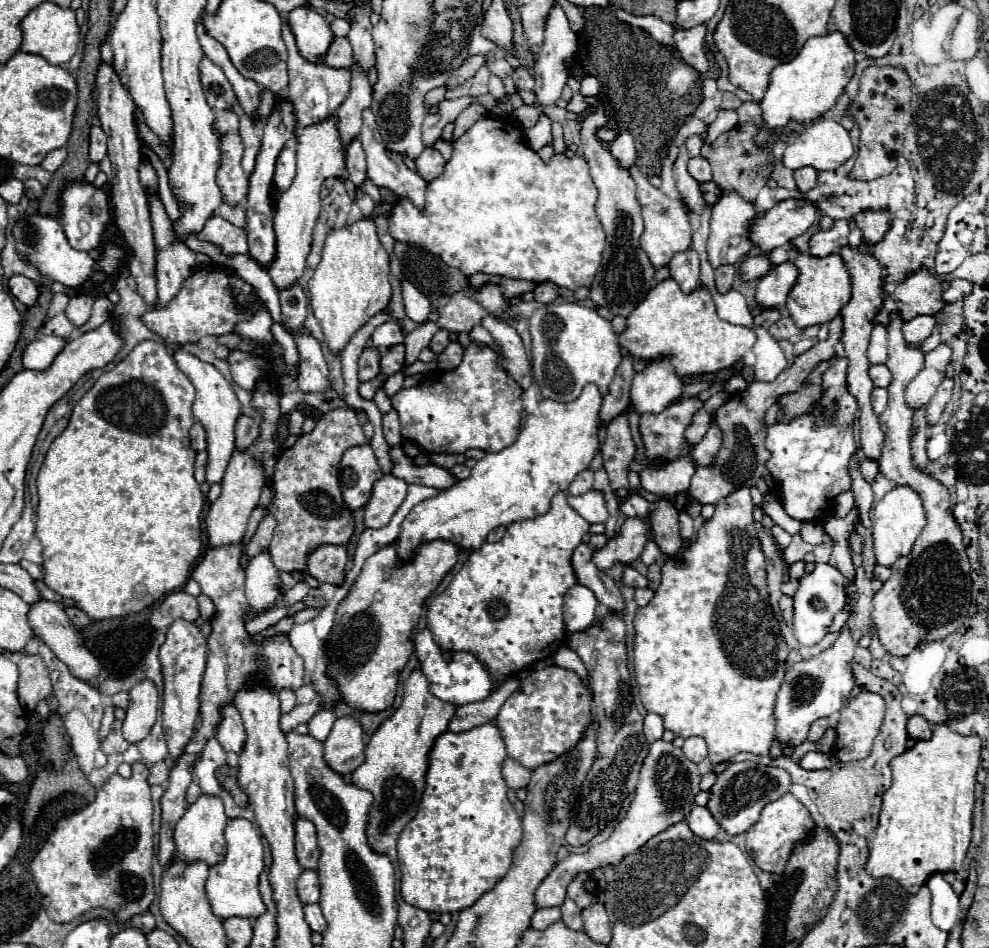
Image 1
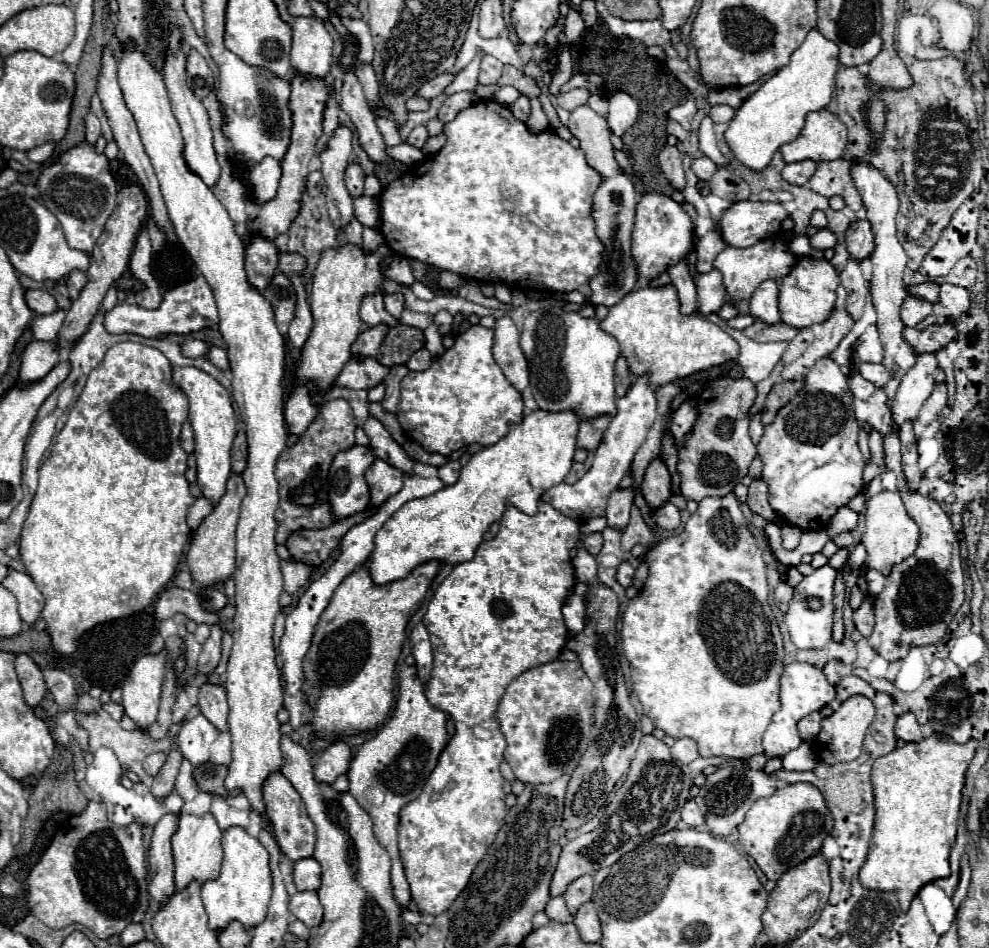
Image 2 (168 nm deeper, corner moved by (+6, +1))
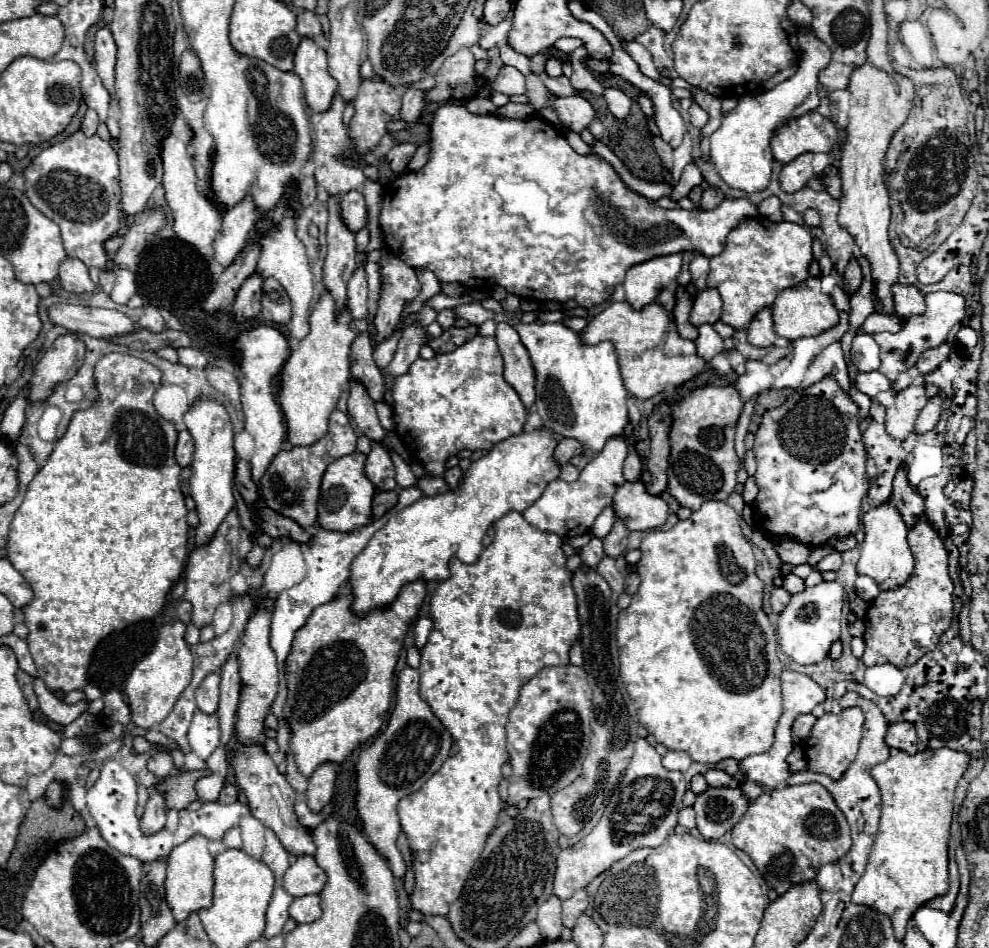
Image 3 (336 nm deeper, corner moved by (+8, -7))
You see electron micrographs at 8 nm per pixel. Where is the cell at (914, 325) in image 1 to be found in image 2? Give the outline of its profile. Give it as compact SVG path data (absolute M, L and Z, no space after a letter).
M907 295L907 299L901 305L901 321L907 327L915 327L929 313L931 313L931 303L925 299L919 299L915 295Z

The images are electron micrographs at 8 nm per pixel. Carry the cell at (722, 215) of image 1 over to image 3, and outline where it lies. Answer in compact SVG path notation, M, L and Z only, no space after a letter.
M697 253L695 255L695 259L691 261L691 281L695 283L695 287L701 291L701 289L705 289L707 285L705 285L705 279L707 279L707 273L709 273L709 257L705 257L705 255L701 255L701 253Z

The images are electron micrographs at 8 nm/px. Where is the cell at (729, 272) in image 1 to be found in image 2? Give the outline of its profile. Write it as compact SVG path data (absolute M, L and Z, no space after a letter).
M713 269L711 273L699 275L699 279L697 279L697 299L699 299L697 311L701 315L719 313L719 309L727 301L727 291L723 287L723 279L721 279L721 273L717 269Z

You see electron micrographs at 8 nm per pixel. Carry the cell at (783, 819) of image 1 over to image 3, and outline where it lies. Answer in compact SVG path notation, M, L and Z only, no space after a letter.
M817 783L795 785L795 787L787 785L781 791L775 789L775 791L761 793L755 801L751 801L747 815L733 827L731 835L733 835L733 845L751 857L751 861L755 863L757 871L763 875L767 885L775 889L779 895L785 893L793 883L815 879L817 869L823 863L837 861L851 847L851 833L843 813L835 807L835 801L827 793L827 789Z

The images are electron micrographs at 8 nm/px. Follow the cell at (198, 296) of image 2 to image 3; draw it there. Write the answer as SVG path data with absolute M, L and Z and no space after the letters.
M55 303L49 307L49 319L51 323L61 325L73 333L87 333L99 339L113 339L137 331L129 315L111 309L93 309L93 307Z

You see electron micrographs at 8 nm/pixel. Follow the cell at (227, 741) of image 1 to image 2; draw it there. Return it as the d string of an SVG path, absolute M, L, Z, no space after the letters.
M205 681L199 687L199 709L201 713L217 725L221 731L227 731L227 693L225 687Z

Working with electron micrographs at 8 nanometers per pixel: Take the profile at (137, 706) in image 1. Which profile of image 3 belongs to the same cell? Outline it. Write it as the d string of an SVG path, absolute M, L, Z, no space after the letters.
M175 621L173 625L163 625L159 629L159 637L153 651L143 661L139 661L135 669L129 673L127 683L125 683L125 693L129 699L133 725L143 727L143 729L159 725L171 713L177 697L189 685L193 659L183 639L183 633L185 633L185 625L181 621Z

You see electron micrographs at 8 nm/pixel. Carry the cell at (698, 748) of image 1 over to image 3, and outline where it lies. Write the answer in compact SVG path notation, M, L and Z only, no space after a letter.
M669 751L663 757L663 767L671 771L687 771L691 765L691 757L687 751Z

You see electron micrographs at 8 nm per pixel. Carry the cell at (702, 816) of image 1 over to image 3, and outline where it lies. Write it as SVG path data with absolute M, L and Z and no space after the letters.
M683 807L679 811L679 825L683 825L685 829L695 829L695 811L693 811L693 807Z

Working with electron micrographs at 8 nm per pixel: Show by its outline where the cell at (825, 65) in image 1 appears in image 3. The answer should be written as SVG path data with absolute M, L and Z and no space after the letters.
M811 31L799 35L799 47L801 59L795 75L785 79L767 93L741 97L737 107L727 117L723 117L721 127L711 135L711 161L715 163L715 169L719 171L721 179L735 189L747 193L763 191L771 179L771 139L775 131L783 127L787 121L815 111L821 103L817 95L819 71L829 65L831 49L825 43L821 43Z

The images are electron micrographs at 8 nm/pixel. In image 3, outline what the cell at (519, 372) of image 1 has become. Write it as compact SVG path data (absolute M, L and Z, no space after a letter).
M497 323L495 339L505 361L505 381L517 391L525 407L531 407L535 401L535 373L527 349L519 343L519 335L509 323Z

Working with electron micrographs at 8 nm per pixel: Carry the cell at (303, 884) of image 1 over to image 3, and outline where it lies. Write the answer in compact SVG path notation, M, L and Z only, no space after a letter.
M301 855L297 861L287 869L283 887L293 897L305 897L313 893L321 893L325 887L325 871L315 863L313 857Z

